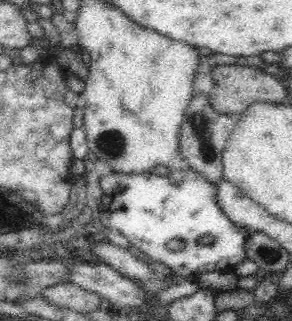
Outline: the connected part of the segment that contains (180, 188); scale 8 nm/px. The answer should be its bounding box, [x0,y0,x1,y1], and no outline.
[94,168,250,277]

